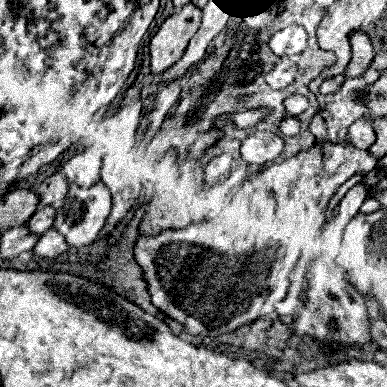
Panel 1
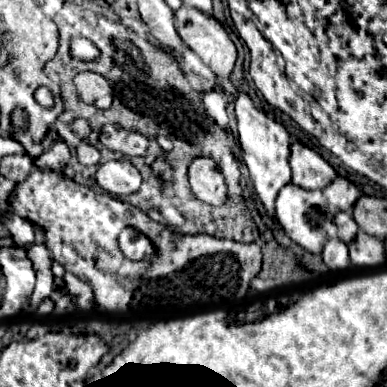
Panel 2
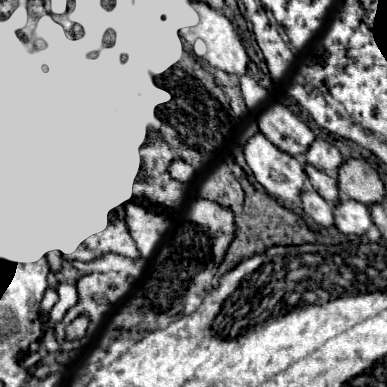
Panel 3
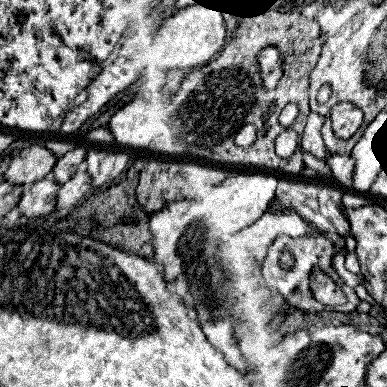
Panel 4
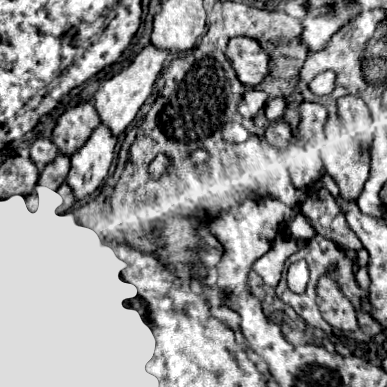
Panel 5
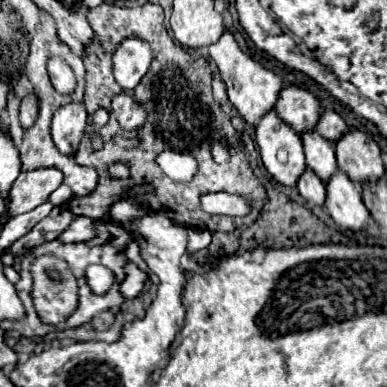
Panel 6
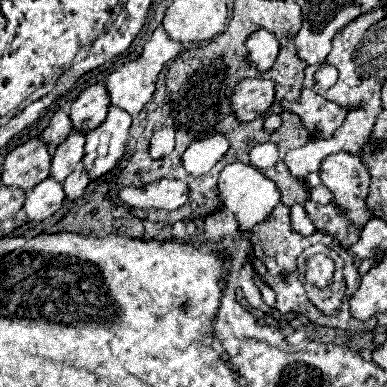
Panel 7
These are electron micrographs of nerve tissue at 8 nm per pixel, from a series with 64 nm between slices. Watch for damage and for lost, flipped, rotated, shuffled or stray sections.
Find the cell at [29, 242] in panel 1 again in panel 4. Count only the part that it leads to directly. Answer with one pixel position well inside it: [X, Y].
[39, 200]

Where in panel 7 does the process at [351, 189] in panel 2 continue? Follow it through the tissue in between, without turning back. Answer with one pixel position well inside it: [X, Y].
[59, 127]

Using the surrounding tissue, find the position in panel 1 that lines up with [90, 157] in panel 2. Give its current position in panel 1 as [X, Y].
[286, 128]

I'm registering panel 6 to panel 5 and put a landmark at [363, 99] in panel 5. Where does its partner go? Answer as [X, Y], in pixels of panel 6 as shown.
[22, 94]

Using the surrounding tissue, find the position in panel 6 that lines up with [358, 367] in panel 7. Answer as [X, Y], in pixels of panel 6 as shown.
[29, 370]

